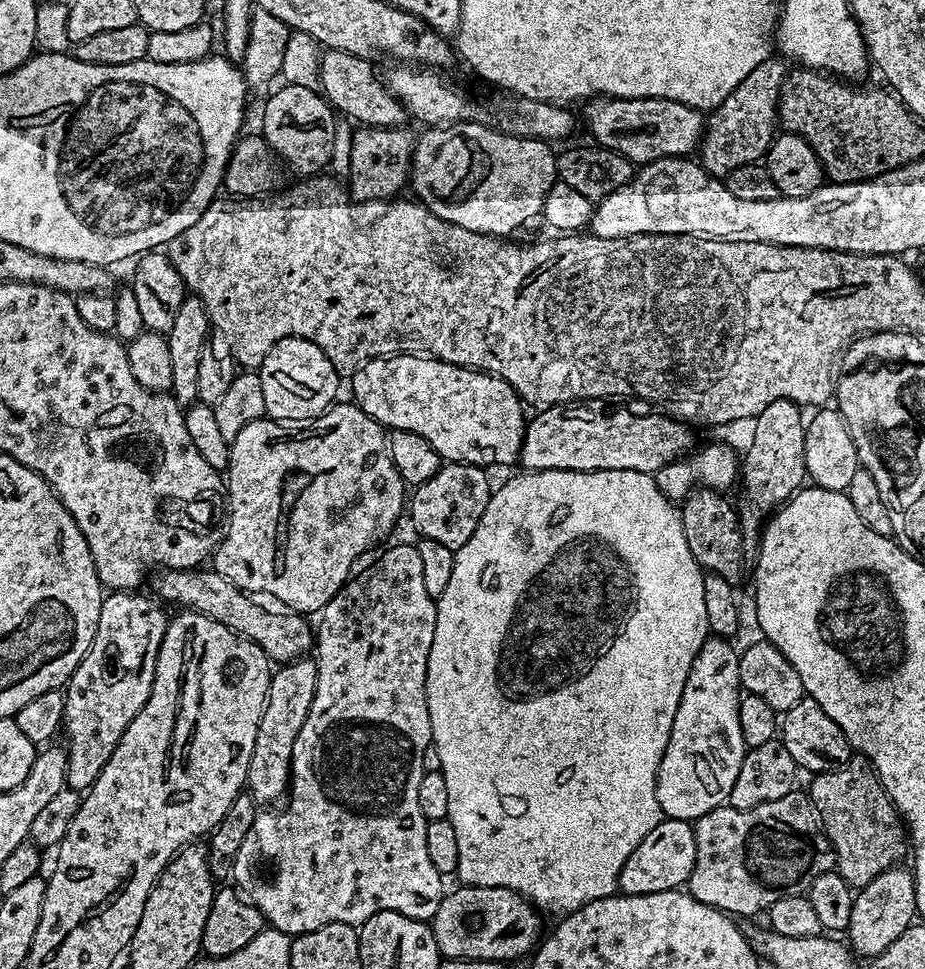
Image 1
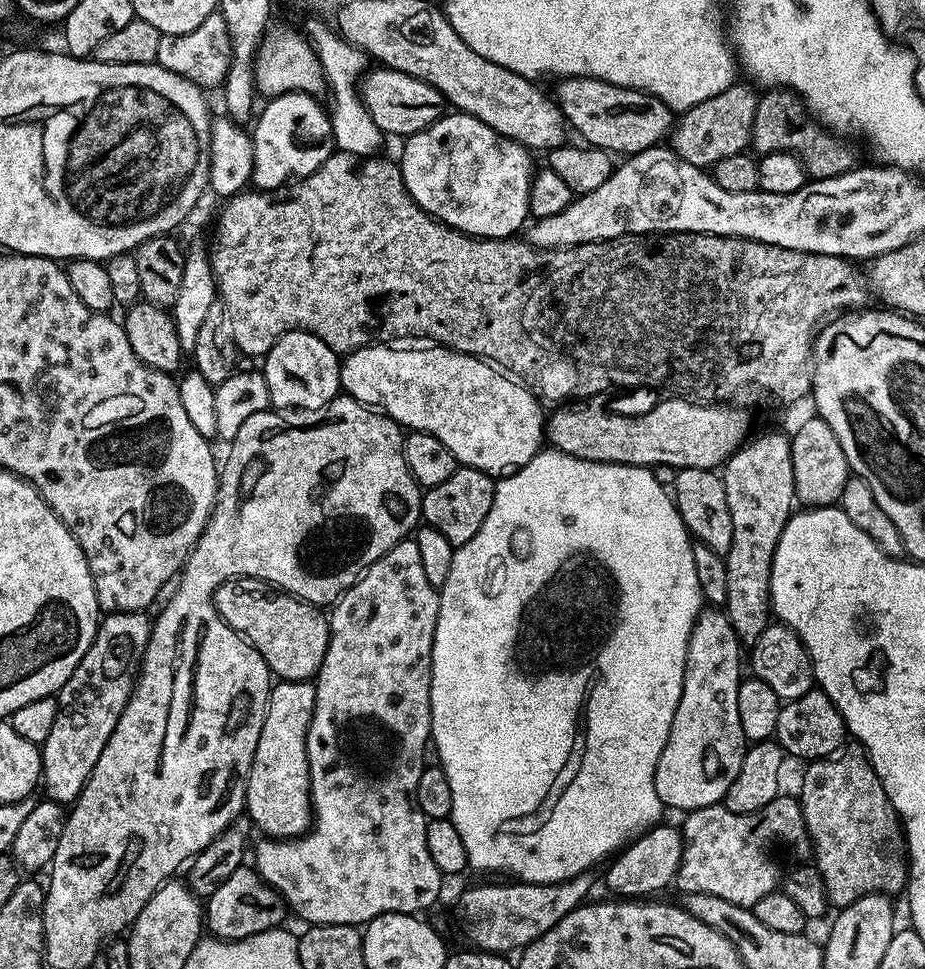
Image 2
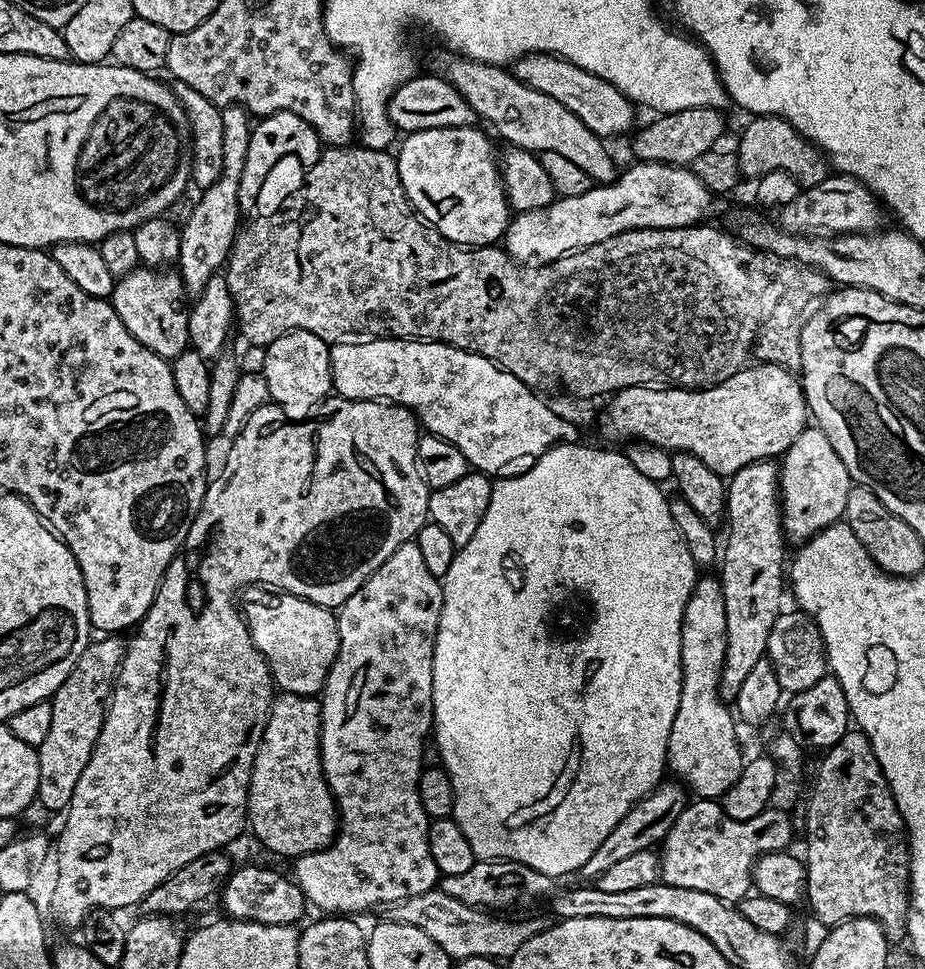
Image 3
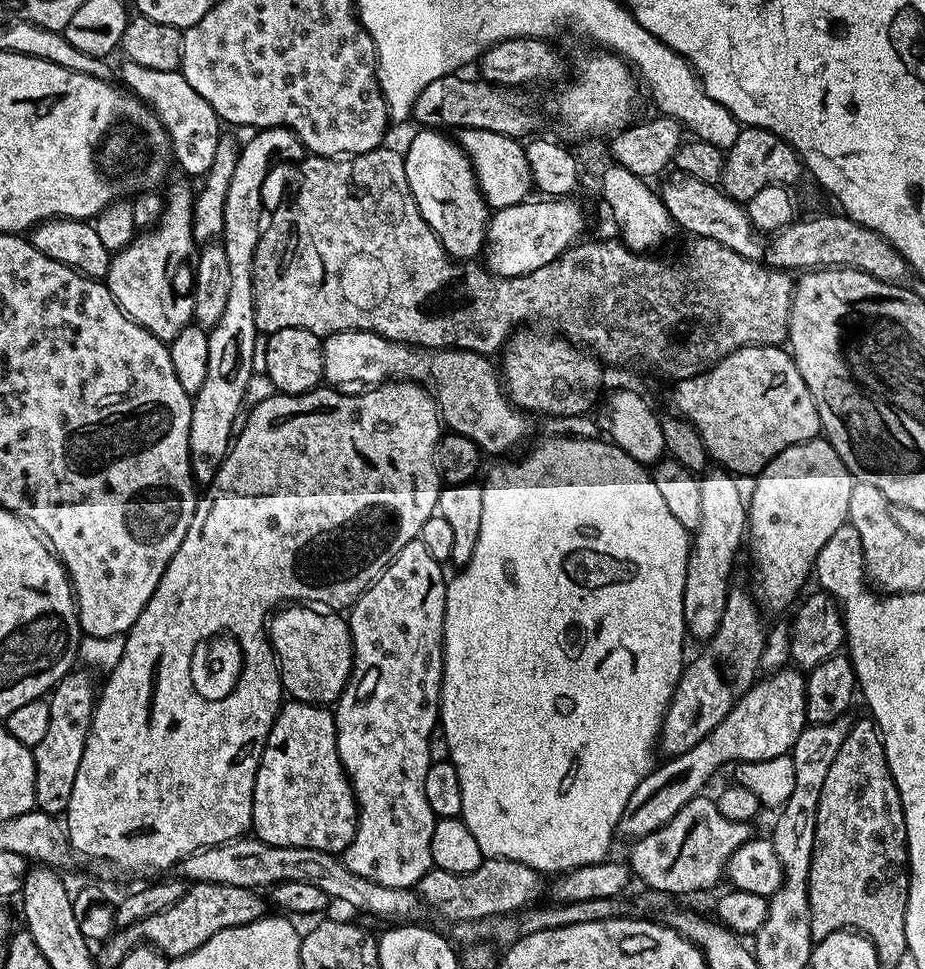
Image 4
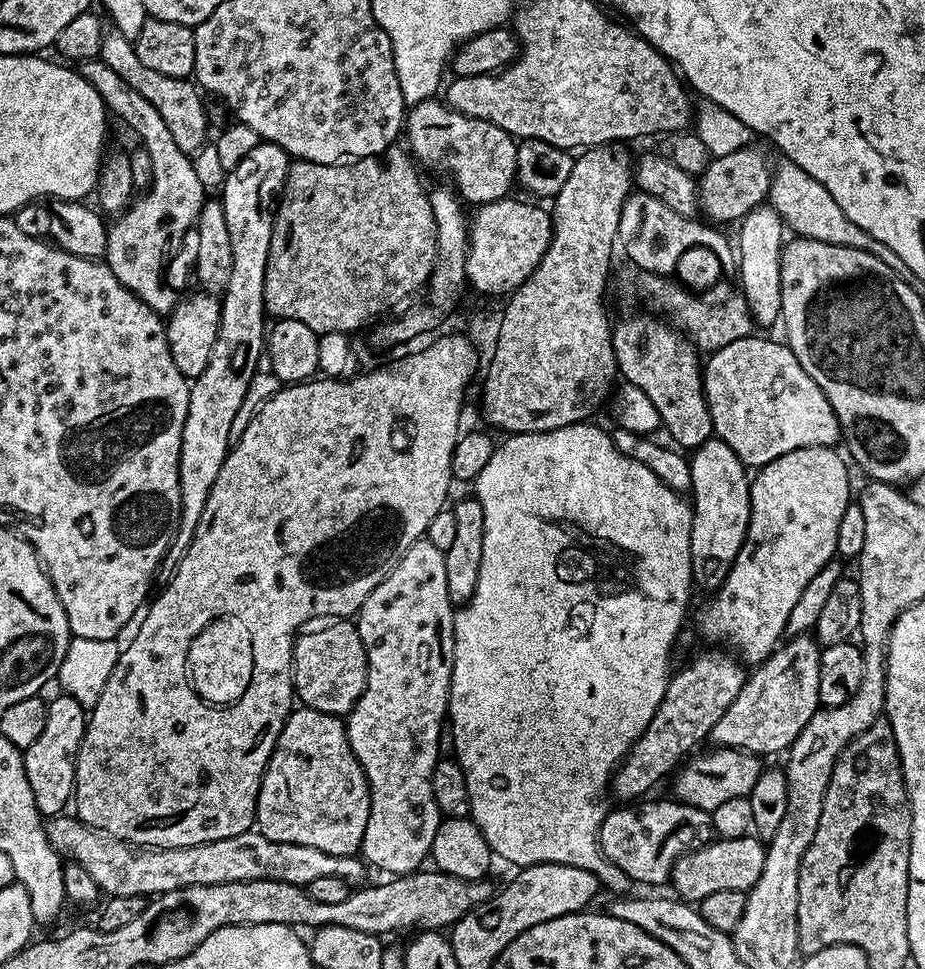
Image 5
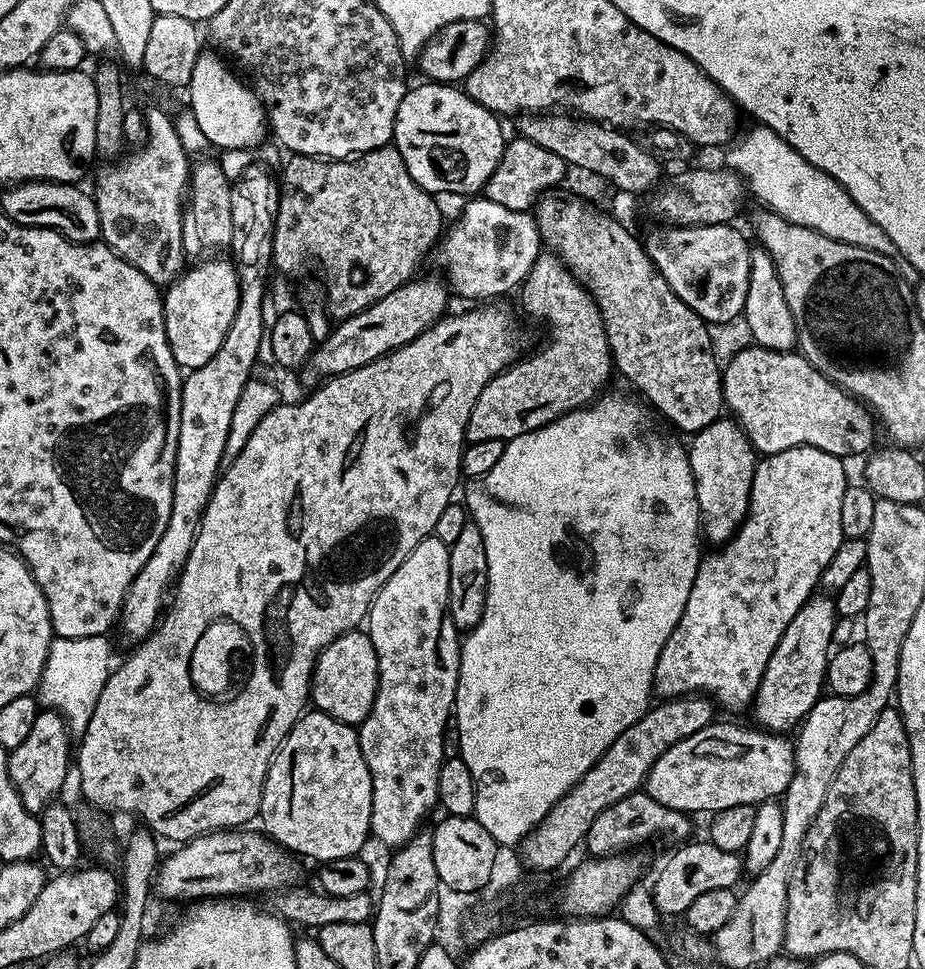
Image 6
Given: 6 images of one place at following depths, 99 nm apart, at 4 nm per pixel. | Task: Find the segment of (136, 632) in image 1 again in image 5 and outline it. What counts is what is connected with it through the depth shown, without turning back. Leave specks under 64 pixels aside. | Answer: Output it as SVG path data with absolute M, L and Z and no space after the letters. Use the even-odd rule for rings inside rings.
M57 694L53 700L47 701L46 726L42 734L34 741L34 746L23 749L24 769L26 778L30 782L30 791L34 794L34 802L38 806L41 817L51 818L59 816L69 807L70 801L74 796L76 787L76 755L80 749L80 743L84 737L84 726L86 723L86 710L72 696Z

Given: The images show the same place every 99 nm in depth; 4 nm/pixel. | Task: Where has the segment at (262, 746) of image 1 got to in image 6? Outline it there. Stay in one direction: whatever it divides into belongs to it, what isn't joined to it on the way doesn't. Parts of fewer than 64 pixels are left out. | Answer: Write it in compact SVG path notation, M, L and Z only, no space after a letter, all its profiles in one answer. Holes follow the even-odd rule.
M305 711L304 715L297 720L295 726L289 730L288 737L284 739L284 743L280 745L280 749L276 751L271 764L268 766L268 773L264 779L264 793L260 799L258 820L259 823L264 823L262 825L263 831L271 839L275 840L280 847L288 849L289 852L300 858L309 856L310 859L316 860L315 862L323 862L325 860L333 860L334 858L350 858L363 853L364 843L370 840L372 831L372 775L366 766L366 758L362 758L359 731L351 724L338 722L338 718L334 718L325 712Z

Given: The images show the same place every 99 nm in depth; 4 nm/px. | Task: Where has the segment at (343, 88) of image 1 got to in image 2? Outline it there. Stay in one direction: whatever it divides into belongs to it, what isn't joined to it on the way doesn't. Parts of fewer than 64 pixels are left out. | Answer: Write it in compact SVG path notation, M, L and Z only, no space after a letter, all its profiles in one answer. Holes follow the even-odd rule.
M373 67L363 77L358 91L370 118L374 118L374 126L378 126L389 137L407 138L426 130L446 112L444 96L434 90L434 86L430 86L425 80L410 78L410 74L402 74L393 68Z

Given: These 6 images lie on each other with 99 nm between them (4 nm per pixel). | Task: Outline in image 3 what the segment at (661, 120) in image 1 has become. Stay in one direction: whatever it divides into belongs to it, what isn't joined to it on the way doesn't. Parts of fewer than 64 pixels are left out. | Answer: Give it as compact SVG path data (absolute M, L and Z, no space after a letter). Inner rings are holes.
M526 52L514 61L510 71L518 78L518 82L530 86L530 90L547 94L549 98L554 98L554 102L562 102L566 110L578 114L578 118L582 118L582 122L586 122L586 126L594 130L596 136L609 138L608 136L620 136L623 132L633 131L632 119L635 118L637 109L632 101L627 100L614 86L610 86L610 82L598 78L598 74L590 74L590 70L582 70L582 66L574 66L574 62L563 60L561 56L551 56L548 52Z

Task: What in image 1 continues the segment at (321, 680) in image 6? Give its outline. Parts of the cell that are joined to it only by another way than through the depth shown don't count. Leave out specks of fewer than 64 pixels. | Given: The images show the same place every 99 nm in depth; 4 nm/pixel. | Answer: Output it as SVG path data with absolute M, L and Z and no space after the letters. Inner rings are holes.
M169 568L157 571L155 595L161 601L169 600L172 604L181 604L181 609L200 612L209 616L222 626L239 632L245 640L258 645L272 662L287 662L307 657L314 648L314 628L308 625L303 615L291 610L271 612L260 604L255 604L249 593L241 592L238 586L229 582L221 572L191 568ZM160 596L161 597L160 597ZM164 599L164 600L163 600Z

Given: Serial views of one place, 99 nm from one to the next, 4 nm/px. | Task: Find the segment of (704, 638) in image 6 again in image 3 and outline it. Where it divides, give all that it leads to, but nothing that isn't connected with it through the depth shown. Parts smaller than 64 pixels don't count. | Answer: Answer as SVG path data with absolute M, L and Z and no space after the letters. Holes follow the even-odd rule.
M815 426L805 427L804 432L798 434L798 438L784 453L779 469L780 522L784 525L784 535L789 541L806 541L843 517L846 498L850 494L854 481L852 475L846 470L846 466L842 466L842 458L838 458L837 451L834 450L834 446L830 446L830 438L826 438L823 430Z

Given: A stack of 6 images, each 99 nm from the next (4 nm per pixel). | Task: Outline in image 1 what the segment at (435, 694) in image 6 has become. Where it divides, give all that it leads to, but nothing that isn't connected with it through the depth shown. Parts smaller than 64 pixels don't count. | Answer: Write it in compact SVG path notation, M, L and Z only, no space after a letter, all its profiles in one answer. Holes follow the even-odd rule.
M410 542L387 548L383 549L385 552L369 568L361 567L343 588L337 590L334 598L330 598L328 605L319 613L320 628L318 624L314 632L316 693L314 702L310 702L310 714L306 714L306 722L302 722L302 730L298 730L298 738L294 742L292 775L286 789L288 805L281 812L261 811L254 818L254 826L250 826L250 831L238 850L238 858L234 858L231 879L235 887L263 914L271 927L279 932L286 932L293 938L310 930L318 930L323 924L359 926L379 912L397 912L428 922L438 910L446 891L445 881L440 872L434 870L434 862L430 862L430 854L426 850L428 821L418 806L419 782L426 771L424 755L427 752L429 755L432 744L430 710L426 702L426 674L430 646L434 642L436 600L426 594L422 579L422 557L418 554L416 544Z

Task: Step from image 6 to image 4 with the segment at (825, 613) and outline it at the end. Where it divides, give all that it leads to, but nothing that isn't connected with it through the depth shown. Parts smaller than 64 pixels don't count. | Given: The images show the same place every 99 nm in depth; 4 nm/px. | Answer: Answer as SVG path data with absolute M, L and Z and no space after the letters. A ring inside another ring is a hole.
M785 666L778 672L757 679L744 697L733 704L730 714L704 740L699 740L690 750L680 756L665 759L665 764L657 763L642 782L630 794L630 802L626 802L626 810L622 810L622 818L616 827L619 839L635 842L646 834L654 834L686 802L705 791L708 779L720 767L731 765L735 761L771 762L779 755L791 753L796 739L804 733L806 727L806 690L803 671L792 666Z

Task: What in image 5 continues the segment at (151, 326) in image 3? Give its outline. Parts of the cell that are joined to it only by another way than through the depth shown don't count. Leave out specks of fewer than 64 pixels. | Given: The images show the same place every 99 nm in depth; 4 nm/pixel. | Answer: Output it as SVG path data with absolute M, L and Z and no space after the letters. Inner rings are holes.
M149 107L135 117L135 128L140 130L142 147L154 162L152 185L143 194L111 221L108 228L106 263L108 269L122 282L122 286L133 292L139 300L146 302L161 314L171 313L178 303L178 295L170 285L164 284L164 271L184 244L184 235L193 231L198 214L206 199L206 189L198 182L192 165L193 157L178 150L174 134L162 122L162 114Z

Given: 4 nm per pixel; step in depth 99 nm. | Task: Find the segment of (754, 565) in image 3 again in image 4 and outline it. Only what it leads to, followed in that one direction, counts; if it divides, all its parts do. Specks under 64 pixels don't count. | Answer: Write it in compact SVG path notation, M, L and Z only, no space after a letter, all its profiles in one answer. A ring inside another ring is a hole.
M736 586L729 592L726 598L726 610L722 610L720 628L701 647L704 649L701 650L700 657L693 664L691 661L681 672L680 681L672 691L672 701L668 703L658 741L659 751L664 751L665 757L680 756L686 750L693 748L699 740L706 739L724 721L726 714L730 714L733 704L738 703L756 683L766 635L766 624L760 621L759 611L761 612L758 601L751 591L743 592L740 586Z

